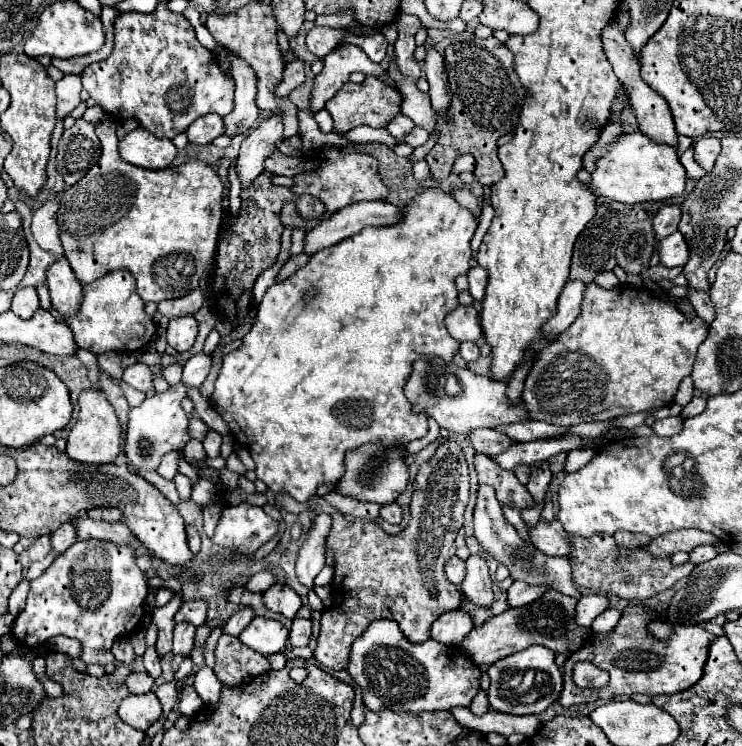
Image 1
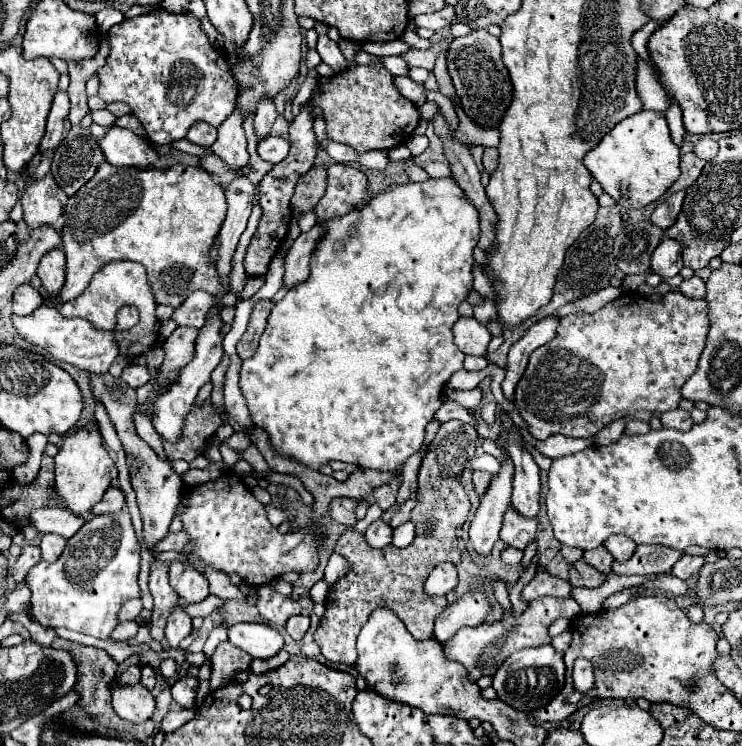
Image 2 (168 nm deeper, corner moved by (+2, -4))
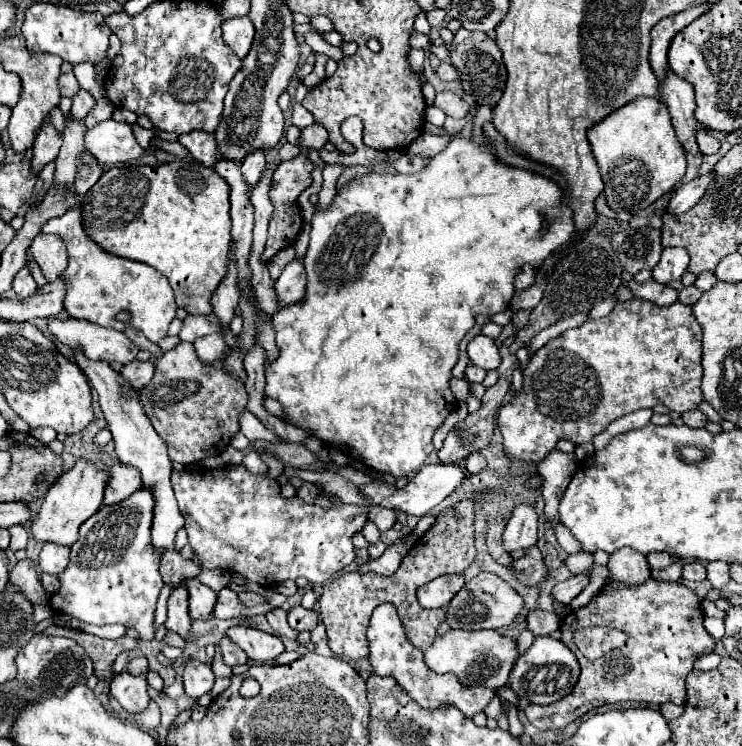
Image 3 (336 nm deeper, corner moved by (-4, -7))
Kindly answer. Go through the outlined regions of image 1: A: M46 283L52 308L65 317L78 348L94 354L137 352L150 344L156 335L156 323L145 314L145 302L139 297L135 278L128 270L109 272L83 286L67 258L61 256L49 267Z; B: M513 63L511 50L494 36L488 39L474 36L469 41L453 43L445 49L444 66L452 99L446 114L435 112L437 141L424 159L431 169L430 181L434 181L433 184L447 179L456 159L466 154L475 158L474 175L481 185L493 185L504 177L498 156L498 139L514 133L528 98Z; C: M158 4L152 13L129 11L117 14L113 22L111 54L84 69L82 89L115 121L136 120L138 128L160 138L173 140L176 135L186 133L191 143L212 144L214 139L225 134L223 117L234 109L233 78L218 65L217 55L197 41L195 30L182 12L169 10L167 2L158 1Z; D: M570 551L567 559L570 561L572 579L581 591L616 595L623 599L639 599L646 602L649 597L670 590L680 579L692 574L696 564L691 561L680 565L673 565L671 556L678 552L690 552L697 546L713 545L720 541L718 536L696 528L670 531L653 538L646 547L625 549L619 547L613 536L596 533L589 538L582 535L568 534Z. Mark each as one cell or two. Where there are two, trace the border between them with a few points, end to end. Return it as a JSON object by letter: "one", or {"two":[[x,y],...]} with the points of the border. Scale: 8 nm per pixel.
{"A":{"two":[[84,286],[77,312],[65,318]]},"B":"one","C":{"two":[[222,117],[212,112],[202,114],[186,129],[186,132]]},"D":{"two":[[646,548],[657,556],[664,554],[670,556]]}}

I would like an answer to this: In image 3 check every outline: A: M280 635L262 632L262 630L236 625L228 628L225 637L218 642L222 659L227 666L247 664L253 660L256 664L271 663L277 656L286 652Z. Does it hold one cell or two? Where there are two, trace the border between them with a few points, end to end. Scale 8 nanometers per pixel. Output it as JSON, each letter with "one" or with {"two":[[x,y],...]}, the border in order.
{"A":{"two":[[226,634],[244,651],[249,659]]}}

